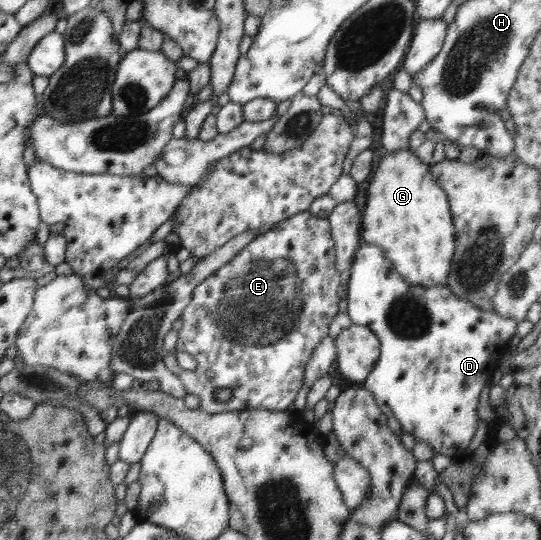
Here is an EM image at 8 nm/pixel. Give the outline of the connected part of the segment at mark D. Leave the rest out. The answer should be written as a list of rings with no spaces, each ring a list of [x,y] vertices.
[[[360,244],[351,264],[347,290],[346,313],[352,323],[370,328],[380,340],[378,362],[361,386],[371,392],[387,417],[396,418],[404,432],[410,432],[416,444],[428,444],[435,454],[455,459],[467,456],[466,449],[478,428],[476,408],[480,393],[510,352],[508,344],[516,334],[516,320],[502,319],[502,316],[481,310],[468,300],[460,300],[445,284],[408,284],[385,257],[384,249],[376,244]]]

